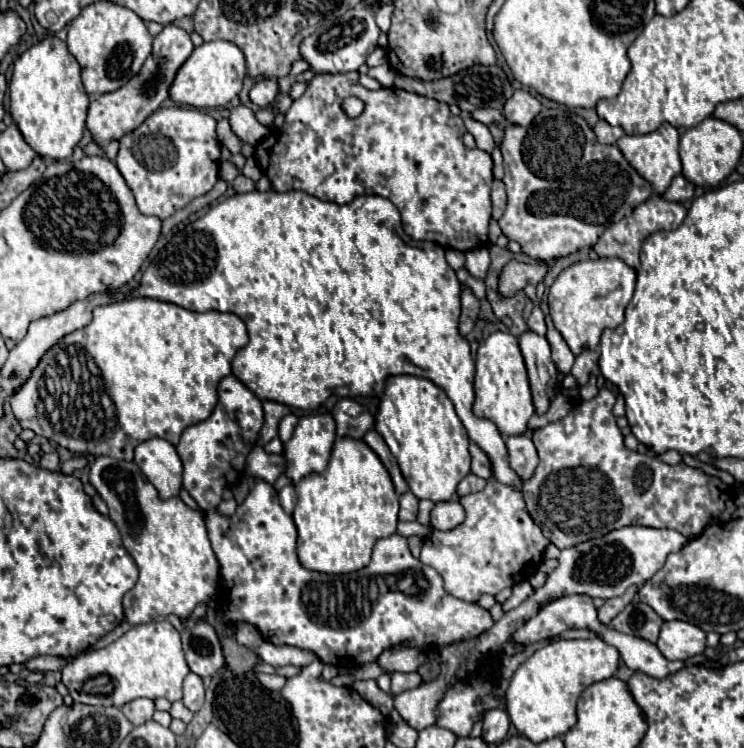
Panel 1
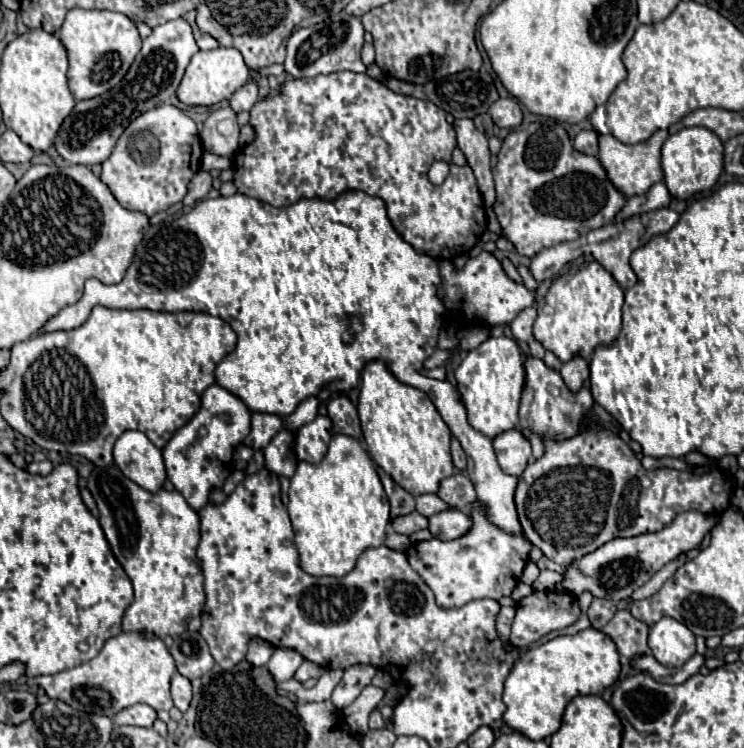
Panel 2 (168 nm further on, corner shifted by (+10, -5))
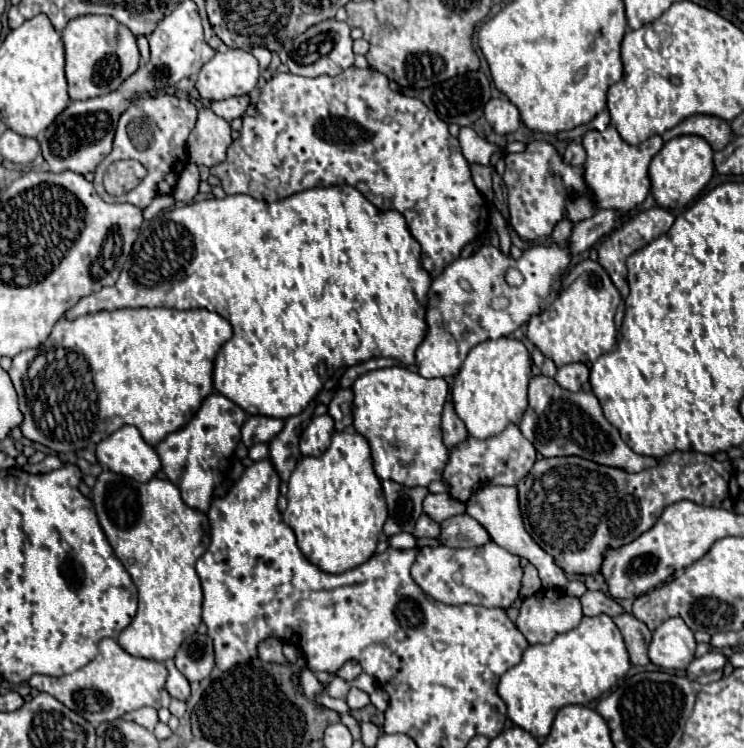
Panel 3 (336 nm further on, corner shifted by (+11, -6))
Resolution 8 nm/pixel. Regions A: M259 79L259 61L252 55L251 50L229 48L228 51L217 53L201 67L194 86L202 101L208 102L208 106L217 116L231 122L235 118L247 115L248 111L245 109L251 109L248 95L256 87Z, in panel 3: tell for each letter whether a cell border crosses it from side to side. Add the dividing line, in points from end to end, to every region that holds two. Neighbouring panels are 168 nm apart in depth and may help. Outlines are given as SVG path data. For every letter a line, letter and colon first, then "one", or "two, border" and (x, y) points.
A: two, border (247, 95), (228, 96), (208, 102)

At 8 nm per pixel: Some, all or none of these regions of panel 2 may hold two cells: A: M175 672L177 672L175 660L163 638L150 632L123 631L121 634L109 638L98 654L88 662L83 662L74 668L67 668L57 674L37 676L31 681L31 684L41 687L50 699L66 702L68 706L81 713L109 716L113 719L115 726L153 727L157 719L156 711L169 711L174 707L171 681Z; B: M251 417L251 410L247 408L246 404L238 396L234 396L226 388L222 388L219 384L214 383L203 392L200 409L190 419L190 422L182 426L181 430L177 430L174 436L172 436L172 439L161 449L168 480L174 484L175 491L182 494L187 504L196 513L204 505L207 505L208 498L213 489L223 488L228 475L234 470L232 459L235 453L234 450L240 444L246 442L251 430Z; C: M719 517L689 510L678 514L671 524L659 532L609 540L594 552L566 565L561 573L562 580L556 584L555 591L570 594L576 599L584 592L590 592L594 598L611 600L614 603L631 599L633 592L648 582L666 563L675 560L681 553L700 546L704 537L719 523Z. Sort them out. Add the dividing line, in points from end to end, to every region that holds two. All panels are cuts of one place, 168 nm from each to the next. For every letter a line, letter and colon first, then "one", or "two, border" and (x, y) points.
A: two, border (155, 711), (146, 703), (139, 702), (123, 707), (113, 718)
B: one
C: one

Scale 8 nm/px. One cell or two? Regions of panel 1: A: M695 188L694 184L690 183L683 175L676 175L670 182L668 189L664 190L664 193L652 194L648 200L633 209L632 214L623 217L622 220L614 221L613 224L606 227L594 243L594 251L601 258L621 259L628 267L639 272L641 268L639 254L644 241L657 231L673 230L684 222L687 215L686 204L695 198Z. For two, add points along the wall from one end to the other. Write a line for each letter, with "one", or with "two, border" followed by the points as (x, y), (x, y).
A: two, border (661, 194), (666, 200), (685, 204)

